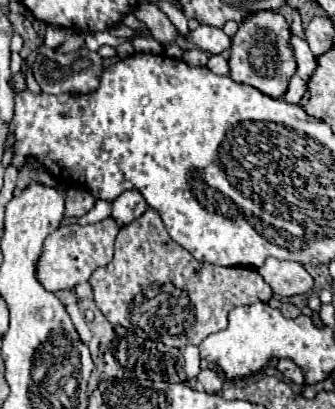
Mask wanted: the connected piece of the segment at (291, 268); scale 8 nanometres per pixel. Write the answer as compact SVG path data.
M268 258L260 268L260 276L272 288L276 296L288 298L296 294L304 294L312 288L314 280L298 262L286 262L278 258Z

